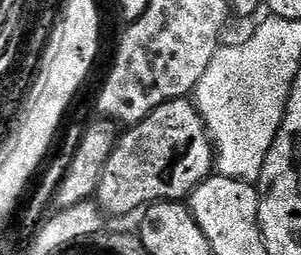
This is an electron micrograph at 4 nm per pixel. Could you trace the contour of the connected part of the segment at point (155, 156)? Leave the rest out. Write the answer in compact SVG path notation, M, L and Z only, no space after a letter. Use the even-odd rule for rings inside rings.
M191 98L175 99L166 105L158 105L154 113L147 115L140 123L131 124L125 131L128 132L125 135L123 132L116 140L116 147L110 153L104 171L100 174L100 184L94 196L105 216L128 215L131 211L139 212L161 201L187 200L194 188L213 174L212 138L208 136L206 125Z

